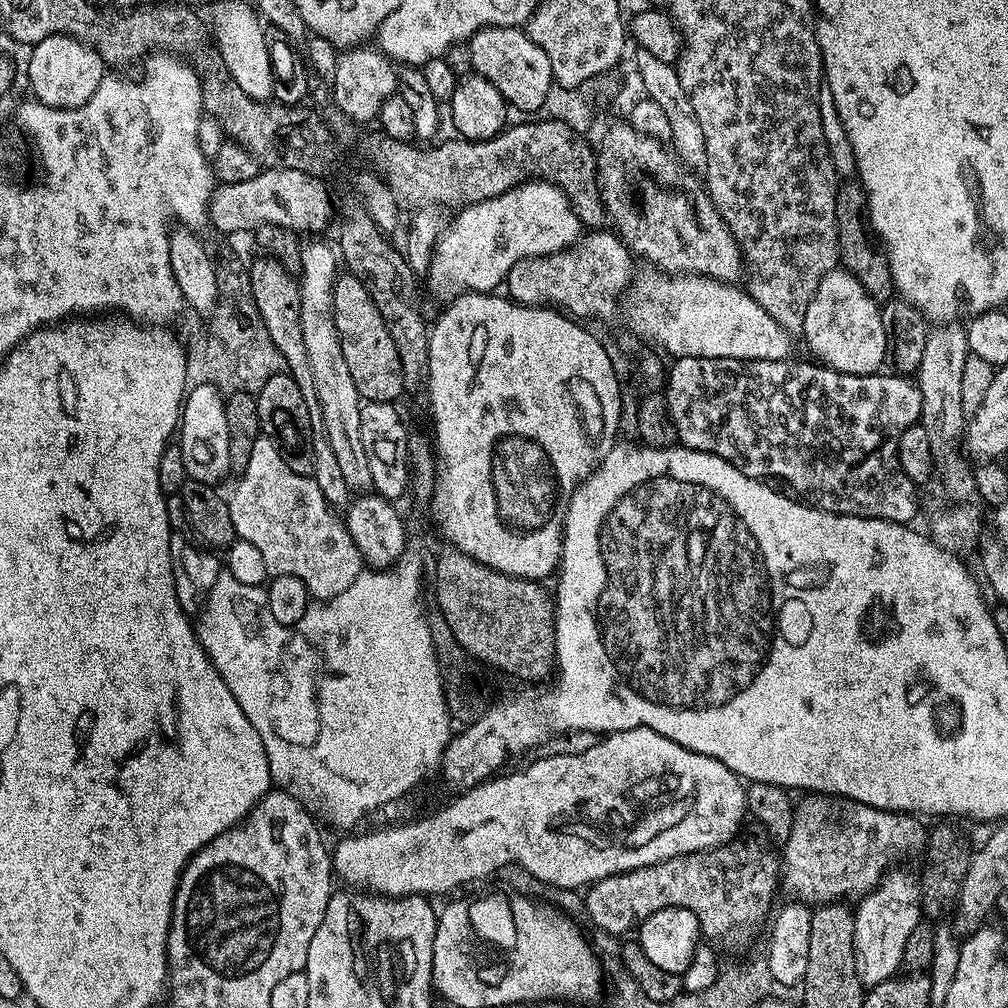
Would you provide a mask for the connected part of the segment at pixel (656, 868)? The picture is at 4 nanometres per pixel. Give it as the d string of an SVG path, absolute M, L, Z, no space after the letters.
M753 823L751 827L749 832L741 831L716 848L682 854L678 858L666 858L666 862L658 862L654 866L642 866L638 870L596 881L587 889L588 897L584 900L584 908L592 919L593 929L609 932L620 938L624 936L623 932L628 932L631 928L633 931L643 920L650 918L650 914L658 914L658 910L685 908L690 910L690 914L694 914L694 918L698 918L700 935L709 945L717 949L725 948L728 952L751 949L761 935L760 927L769 923L770 913L773 911L772 899L776 892L778 896L782 875L782 860L777 849L776 852L772 849L775 848L774 842L768 837L768 832L762 824Z

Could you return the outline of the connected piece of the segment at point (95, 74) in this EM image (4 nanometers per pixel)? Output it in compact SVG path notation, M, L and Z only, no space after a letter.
M51 36L42 38L42 42L31 45L28 56L28 84L32 87L31 95L40 100L46 106L55 108L77 108L82 102L90 102L94 90L104 80L106 65L103 60L88 44L76 40L73 36Z

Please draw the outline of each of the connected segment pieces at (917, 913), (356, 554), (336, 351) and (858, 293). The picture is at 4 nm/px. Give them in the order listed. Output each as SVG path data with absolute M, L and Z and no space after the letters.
M896 871L885 872L880 887L863 897L854 908L854 962L858 966L858 978L868 990L893 979L901 971L902 950L906 950L910 930L922 923L917 877Z
M262 434L254 442L254 450L250 450L250 462L246 462L246 470L239 473L236 485L232 488L232 496L227 497L228 509L230 510L230 518L234 521L234 530L237 537L246 542L253 543L258 548L260 554L262 554L262 560L265 562L267 571L272 576L297 576L304 580L304 584L308 588L309 597L315 598L320 602L327 602L334 599L335 596L340 594L342 590L346 590L353 582L354 578L358 578L358 574L365 571L366 565L364 562L364 556L358 550L358 546L354 542L354 538L350 536L350 530L347 523L343 519L340 520L337 513L326 502L326 498L322 494L322 490L318 490L315 480L311 476L303 476L298 474L294 470L290 470L290 466L286 466L284 461L284 454L280 450L280 445L276 443L275 439L271 435Z
M320 238L313 244L305 243L301 250L301 270L298 275L300 286L300 325L306 342L306 358L310 358L310 374L314 374L314 390L318 394L320 413L324 429L330 442L330 450L334 450L334 458L338 458L338 466L346 482L353 490L368 490L372 488L370 458L366 458L366 446L362 446L362 401L358 394L358 386L354 386L354 378L350 378L350 370L346 367L346 358L342 358L342 342L334 322L332 313L332 287L336 284L338 275L338 256L328 244L323 244Z
M834 270L822 278L814 298L806 309L806 322L802 329L802 337L812 347L812 352L819 363L832 368L835 372L845 372L855 376L871 376L885 367L884 356L887 354L886 332L883 330L880 317L881 305L877 304L870 294L851 274L843 270Z

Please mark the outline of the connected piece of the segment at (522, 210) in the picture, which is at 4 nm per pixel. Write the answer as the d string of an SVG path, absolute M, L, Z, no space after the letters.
M529 180L516 188L506 190L506 194L498 194L489 200L477 204L469 204L455 213L452 225L445 227L436 241L430 265L430 277L440 288L456 288L460 292L486 292L505 283L510 270L519 260L527 260L529 256L549 256L571 248L582 235L580 219L574 214L566 194L561 188L549 184L547 180Z

